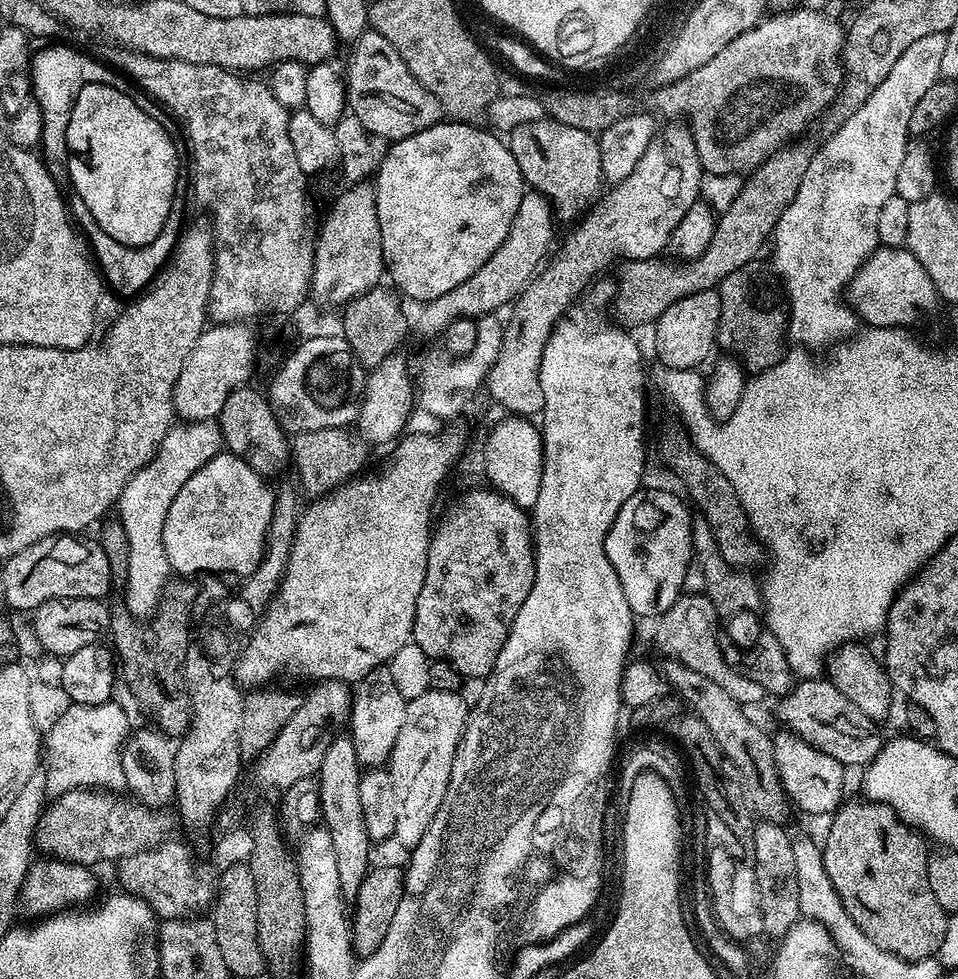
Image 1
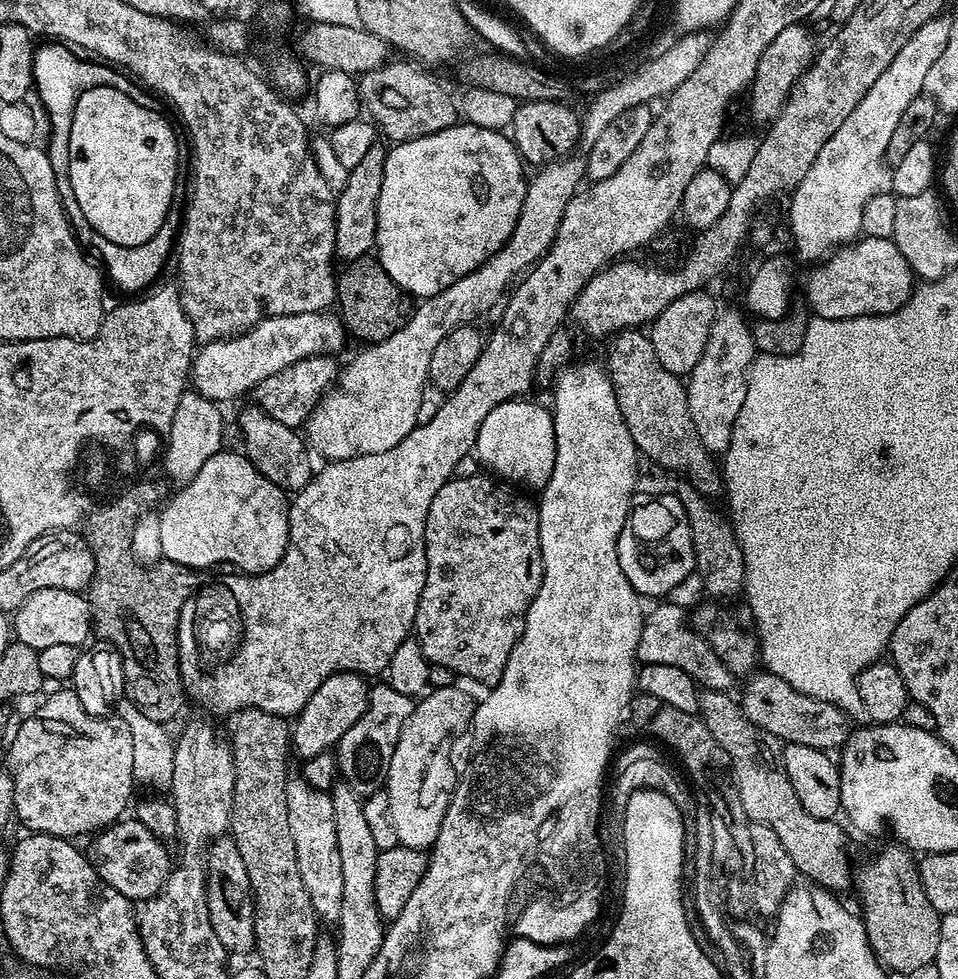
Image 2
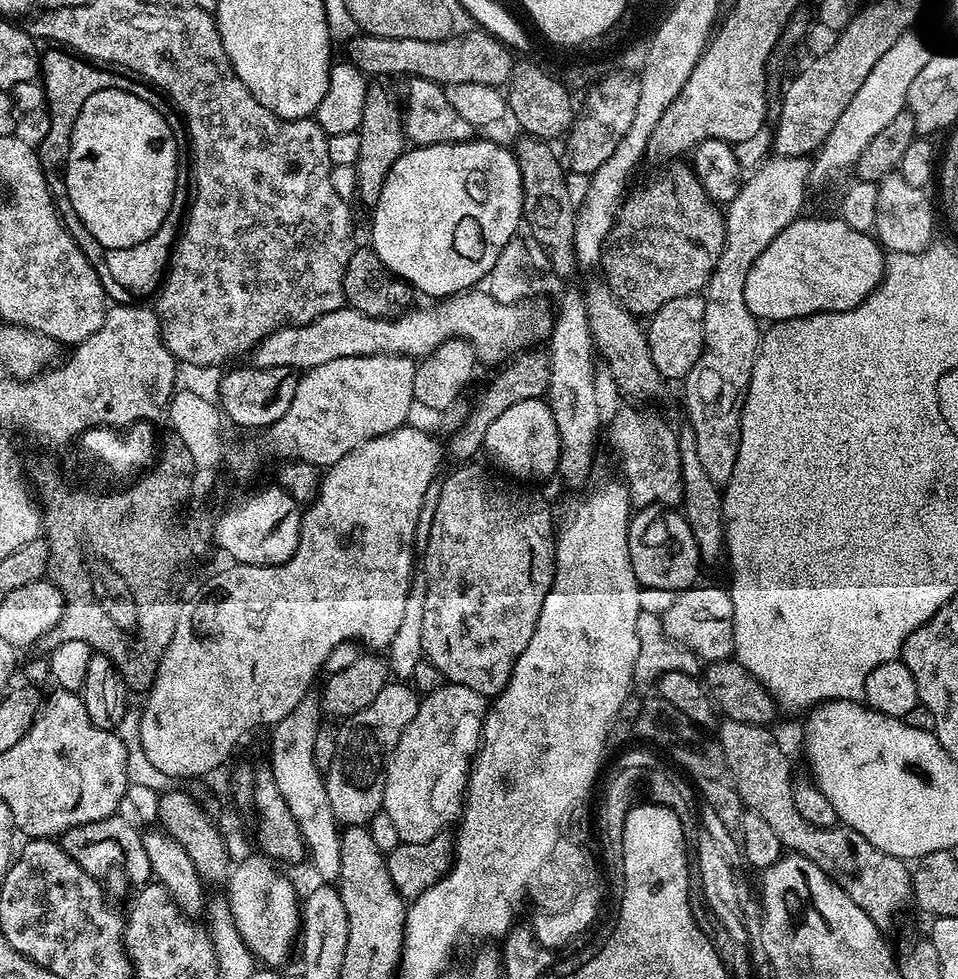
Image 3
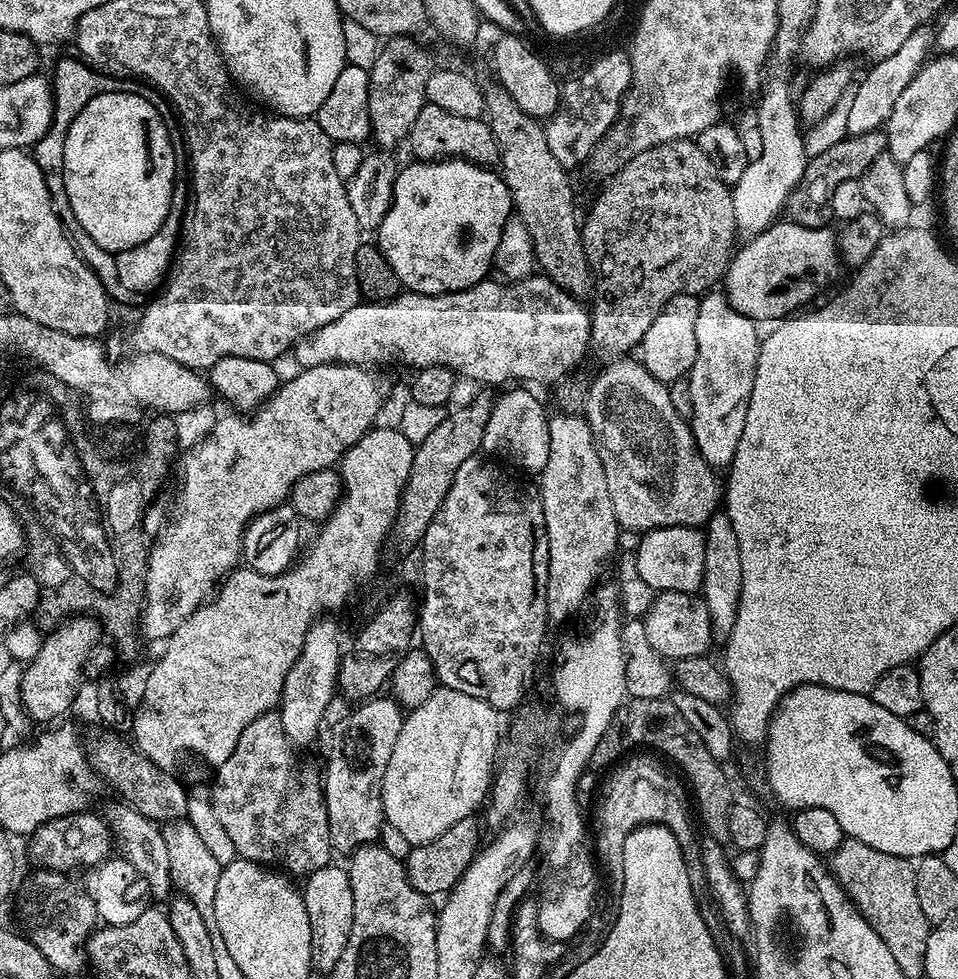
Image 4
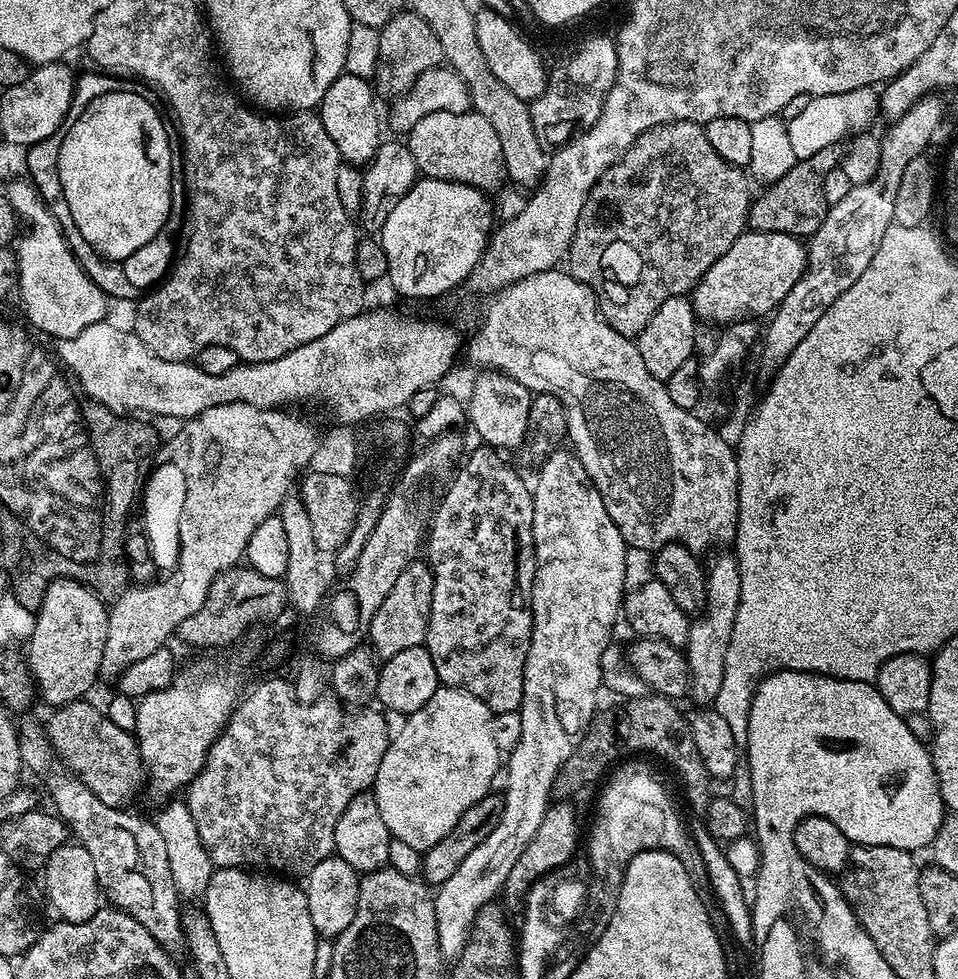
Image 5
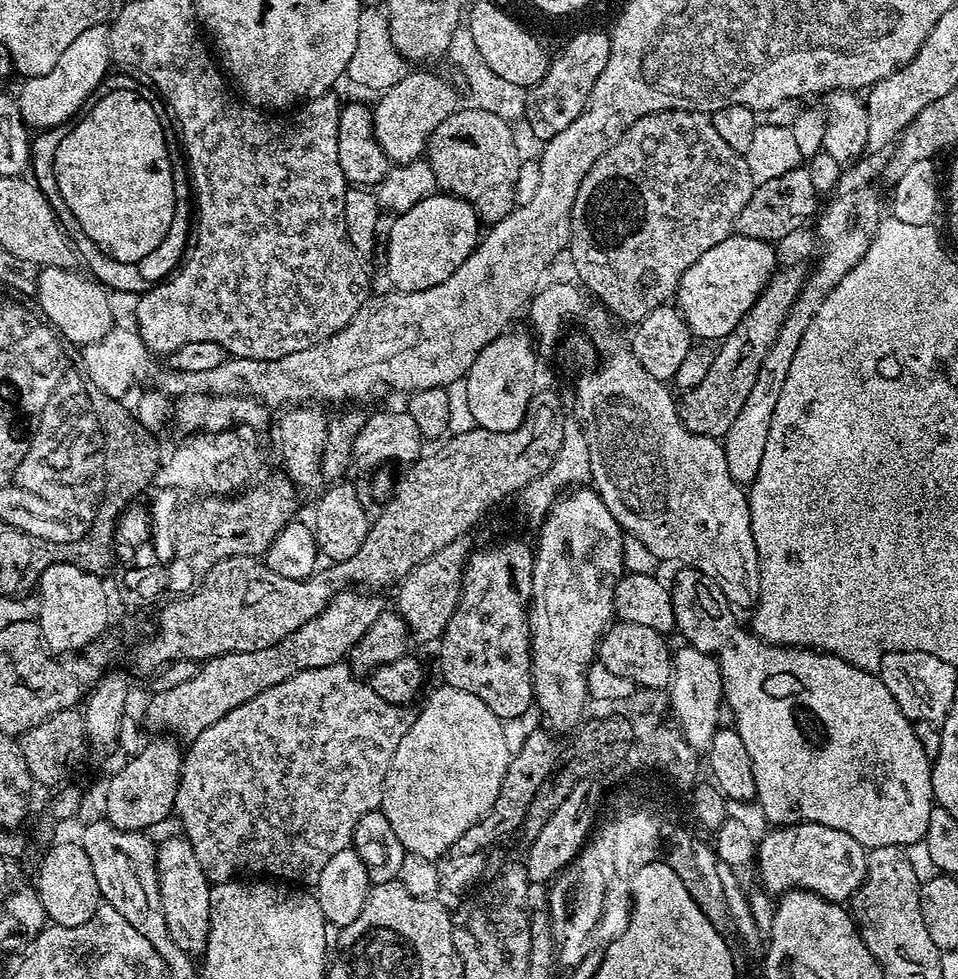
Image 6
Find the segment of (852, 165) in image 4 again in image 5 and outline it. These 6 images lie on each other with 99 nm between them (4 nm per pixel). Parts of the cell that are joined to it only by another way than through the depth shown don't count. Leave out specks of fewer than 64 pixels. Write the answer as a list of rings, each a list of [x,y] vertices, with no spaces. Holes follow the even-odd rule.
[[[837,145],[826,146],[824,150],[805,160],[797,160],[796,164],[782,178],[771,181],[764,193],[757,195],[748,206],[747,227],[753,232],[777,232],[801,238],[811,238],[822,226],[822,218],[826,218],[829,204],[826,202],[826,174],[839,168],[842,152]]]

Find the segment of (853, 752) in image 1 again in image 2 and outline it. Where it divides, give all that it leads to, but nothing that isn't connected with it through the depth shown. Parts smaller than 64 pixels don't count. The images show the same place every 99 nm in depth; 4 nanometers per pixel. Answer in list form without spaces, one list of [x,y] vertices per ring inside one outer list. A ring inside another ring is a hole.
[[[767,670],[753,671],[743,684],[744,693],[738,696],[740,709],[750,722],[754,722],[754,726],[766,730],[777,740],[821,750],[840,750],[848,743],[850,717],[838,705],[802,694],[794,690],[790,682],[782,682],[782,678]]]

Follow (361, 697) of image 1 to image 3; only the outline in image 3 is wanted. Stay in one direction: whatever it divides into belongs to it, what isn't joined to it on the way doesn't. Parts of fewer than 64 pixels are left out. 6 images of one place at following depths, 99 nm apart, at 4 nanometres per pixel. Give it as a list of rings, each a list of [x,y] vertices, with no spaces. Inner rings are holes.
[[[389,682],[382,690],[378,690],[378,698],[366,706],[366,710],[358,710],[358,714],[347,717],[344,724],[335,733],[336,753],[334,760],[330,763],[324,785],[326,794],[330,794],[330,810],[334,810],[334,818],[341,826],[364,826],[374,819],[384,806],[384,787],[386,786],[386,774],[388,763],[398,746],[400,733],[412,719],[418,714],[420,700],[415,688],[404,682]]]

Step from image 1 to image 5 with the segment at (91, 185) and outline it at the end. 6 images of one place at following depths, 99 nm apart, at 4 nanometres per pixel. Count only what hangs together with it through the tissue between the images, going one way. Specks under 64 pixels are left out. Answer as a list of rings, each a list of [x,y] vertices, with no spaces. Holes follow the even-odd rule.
[[[104,91],[99,100],[92,100],[90,106],[86,108],[82,115],[67,125],[67,130],[68,133],[65,134],[64,140],[62,136],[58,145],[60,148],[62,194],[70,206],[70,218],[74,218],[74,226],[78,226],[78,231],[82,233],[82,238],[86,238],[86,242],[90,242],[90,246],[94,246],[94,250],[98,250],[98,254],[102,254],[107,260],[122,262],[126,258],[130,258],[130,254],[134,254],[134,250],[138,250],[141,246],[146,246],[146,242],[150,242],[150,238],[154,238],[154,234],[158,234],[158,230],[162,230],[162,226],[170,214],[170,206],[172,205],[172,191],[170,190],[170,146],[173,141],[164,135],[163,118],[156,116],[155,110],[148,108],[147,102],[140,100],[140,96],[136,92]]]

